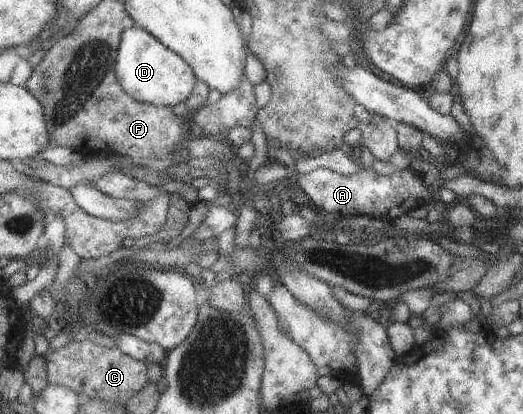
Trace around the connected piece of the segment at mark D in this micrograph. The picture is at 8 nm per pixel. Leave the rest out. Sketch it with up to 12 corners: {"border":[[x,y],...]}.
{"border":[[145,29],[122,30],[113,70],[130,99],[172,107],[196,83]]}

